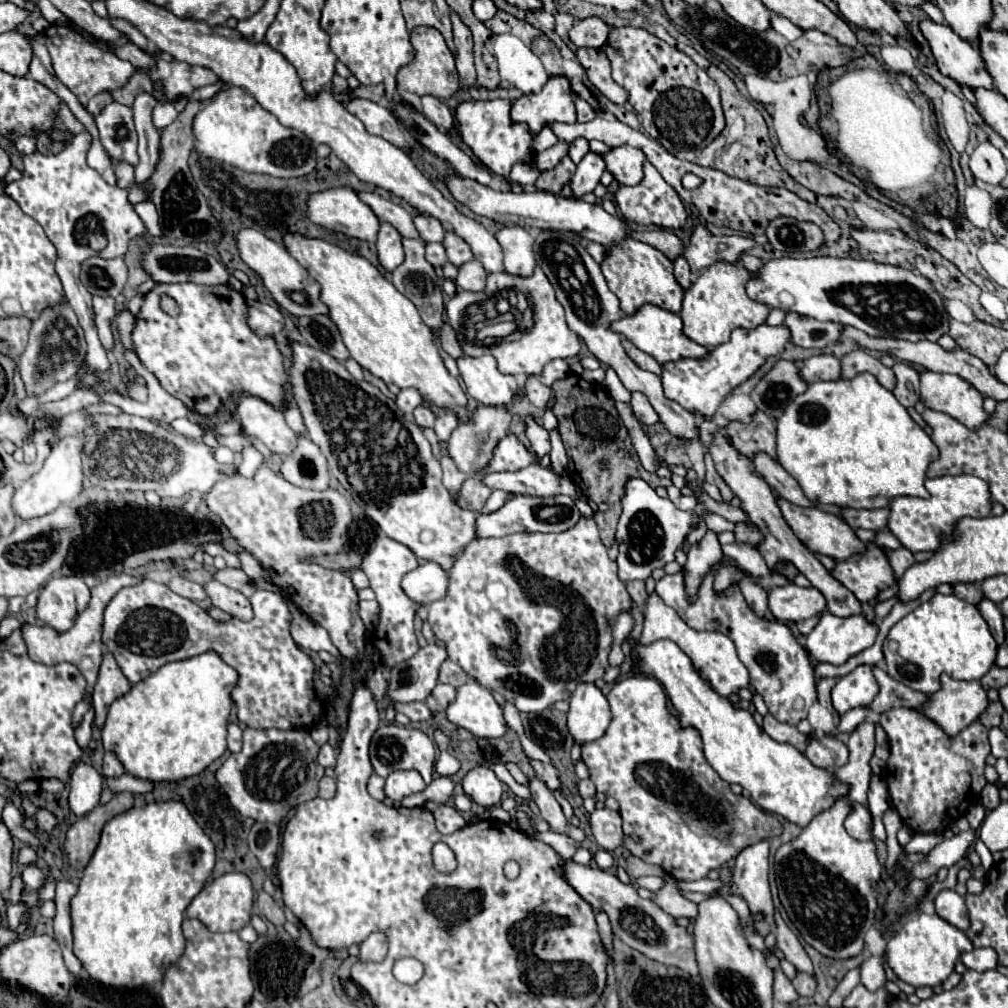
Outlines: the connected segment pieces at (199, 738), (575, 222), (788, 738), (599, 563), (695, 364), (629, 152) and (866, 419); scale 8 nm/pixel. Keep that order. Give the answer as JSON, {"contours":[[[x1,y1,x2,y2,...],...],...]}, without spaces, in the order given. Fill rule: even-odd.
{"contours":[[[205,651,201,655,165,663,155,673,131,687,129,693,119,697,107,713,103,727,103,745,119,755,125,771,147,781,179,781,197,775,209,767,227,749,227,723,231,713,231,691,239,675,229,667,215,651]],[[459,175,447,177,445,179,453,197,467,205,473,213,485,215,493,221,501,223,519,223,527,227,537,227,537,229,553,229,553,231,573,231,581,235,583,239,597,241,605,247,611,247,611,243,619,243,619,239,625,239,629,235,629,227,623,219,609,215,601,205,597,203,585,203,585,201,575,201,567,197,559,197,553,193,545,191,533,191,533,193,513,193,513,191,493,191,481,183,475,183,471,179,463,179]],[[765,715,765,723,763,723,763,729,769,737,773,737,775,741,783,741,783,743,791,743,795,745,797,749,801,749,805,745,805,735,797,731,797,727,793,725,787,725,787,723,781,723,777,721,773,715]],[[581,517,575,527,571,527,569,531,563,531,563,533,551,533,551,535,513,533,513,535,505,535,505,537,487,537,487,539,477,537,477,539,473,539,467,545,467,549,463,551,463,555,457,559,455,567,449,571,447,595,443,599,433,601,431,605,427,605,427,611,429,611,427,621,433,629,435,639,445,643,449,659,455,661,469,677,473,677,479,685,487,687,489,691,497,691,499,695,503,695,507,701,511,701,517,707,517,711,521,711,521,713,529,713,529,711,539,713,539,711,545,711,547,707,551,707,553,703,557,703,557,701,571,699,577,685,593,683,593,681,603,677,605,669,609,667,607,655,609,655,609,649,611,649,611,627,607,627,607,619,611,619,611,625,613,625,621,611,631,609,631,603,633,601,627,595,625,583,617,577,617,563,613,563,607,557,607,547,601,543,599,529,597,529,595,521],[539,597,553,597,553,599,551,599,551,603,549,603,549,599,545,599,541,603,541,601,537,601]],[[759,325,753,331,735,329,731,331,729,343,715,347,701,359,679,359,665,363,661,373,665,397,677,401,685,411,693,415,711,417,737,385,747,381,765,363,767,357,779,355,787,343,789,343,789,335,787,335,787,327,783,325,779,327]],[[613,147,607,153,597,153,605,161,605,169,621,183,621,185,637,185,643,179,643,151,635,147]],[[859,373,845,381,819,381,797,395,777,419,777,461,797,479,807,499,821,505,839,505,851,509,889,507,893,497,909,495,927,499,925,473,939,449,931,437,909,417,907,409,887,391,871,373]]]}

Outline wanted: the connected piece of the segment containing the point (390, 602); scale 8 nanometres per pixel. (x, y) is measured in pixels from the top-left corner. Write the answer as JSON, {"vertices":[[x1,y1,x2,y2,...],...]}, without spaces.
{"vertices":[[379,535,375,539,373,547,361,561,361,569,369,577,371,589,375,591,375,597,379,603,379,623,375,627,375,635,381,641,377,645,377,651,381,655,385,669,391,669,393,665,397,665,401,661,407,661,409,657,413,657,419,651,419,643,417,643,415,627,413,627,417,605,411,599,407,599,407,595,403,595,403,589,401,589,403,575,409,573,411,569,415,569,417,565,419,565,419,561,415,559,415,555,411,555,411,551,407,547,403,547,401,543,385,537,385,535]]}

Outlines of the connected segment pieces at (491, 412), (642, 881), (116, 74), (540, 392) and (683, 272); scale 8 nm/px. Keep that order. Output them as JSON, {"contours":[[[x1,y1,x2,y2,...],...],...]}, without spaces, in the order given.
{"contours":[[[485,405,477,407,471,413,471,421,465,425,459,425,453,431,451,439,447,441,447,455,453,459,457,469,467,475,473,475,473,473,485,469,493,457,493,449,497,447,499,439,507,435,509,423,511,423,511,415,509,415,507,407,485,407]],[[639,877,639,879,637,879,637,885,649,889,651,893,657,893,657,891,665,885,665,881,663,881,661,877]],[[51,25,47,31,43,31,43,35,45,35,45,45,49,49,57,79,65,87,69,87,71,93,77,95,77,99,83,107,87,107,89,99,95,97,101,91,111,93,115,89,121,89,129,81,133,71,137,71,137,69,133,69,133,65,129,61,121,61,111,51,103,51,103,49,95,47,91,41,87,41,73,27]],[[531,375,525,379,523,393,525,393,525,397,527,397,535,407,541,407,541,409,545,409,547,401,549,401,549,397,551,397,551,389,545,387,537,377,531,377]],[[683,255,675,259,675,269,673,269,673,275,675,275,677,283,679,283,683,289,687,289,687,287,691,285,691,279,689,279,689,277,691,277,691,271,689,271,687,261,685,261,685,257,683,257]]]}

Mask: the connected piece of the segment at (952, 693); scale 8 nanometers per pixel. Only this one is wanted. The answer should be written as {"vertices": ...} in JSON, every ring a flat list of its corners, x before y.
{"vertices":[[941,675,941,689,927,695,921,713,949,737,955,737,963,727,979,719,987,705,989,699,979,681,957,681]]}

